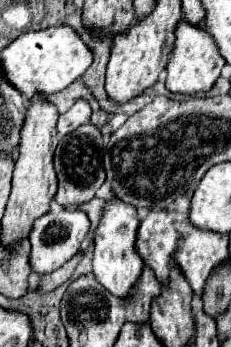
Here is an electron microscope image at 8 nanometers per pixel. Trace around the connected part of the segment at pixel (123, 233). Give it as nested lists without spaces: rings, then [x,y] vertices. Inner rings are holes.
[[[107,202],[103,210],[103,218],[95,230],[95,254],[93,254],[93,274],[101,286],[113,296],[127,300],[137,286],[137,280],[143,272],[143,260],[135,252],[135,236],[137,236],[137,210],[123,202]]]

